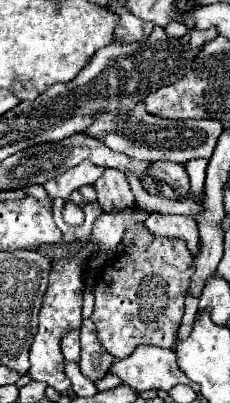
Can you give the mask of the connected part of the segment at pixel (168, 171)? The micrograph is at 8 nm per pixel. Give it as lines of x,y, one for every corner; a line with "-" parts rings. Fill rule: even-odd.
154,162
150,166
150,174
158,180
166,180
180,196
186,196
190,190
190,182
188,182
188,174
184,170
182,164
176,162

